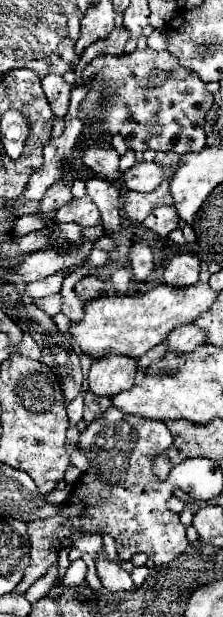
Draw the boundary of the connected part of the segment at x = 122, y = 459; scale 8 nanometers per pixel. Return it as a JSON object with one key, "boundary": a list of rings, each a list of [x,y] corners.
{"boundary":[[[110,406],[100,418],[92,420],[86,430],[78,438],[80,450],[84,450],[88,458],[88,468],[82,472],[78,478],[78,486],[74,482],[72,494],[68,502],[60,506],[60,512],[52,518],[38,518],[28,522],[28,536],[30,536],[30,566],[24,572],[24,578],[20,580],[16,592],[26,592],[40,576],[48,572],[48,568],[58,560],[58,552],[64,548],[72,548],[72,536],[74,534],[110,534],[116,540],[116,550],[120,560],[130,560],[134,554],[144,552],[156,566],[172,562],[178,558],[186,546],[186,528],[178,520],[178,514],[170,512],[166,502],[172,496],[168,490],[164,490],[164,482],[160,482],[152,474],[152,458],[168,448],[172,442],[172,434],[168,432],[164,422],[158,420],[148,420],[140,416],[130,416],[122,414],[118,408]]]}

